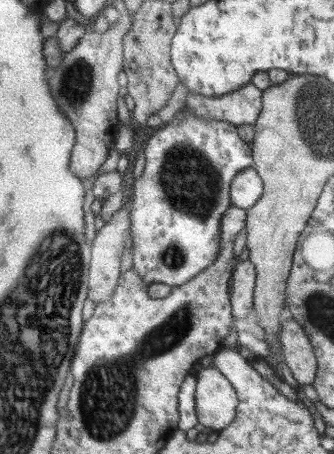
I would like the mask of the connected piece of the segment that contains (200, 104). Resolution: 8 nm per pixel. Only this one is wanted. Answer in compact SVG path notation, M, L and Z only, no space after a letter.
M247 83L237 90L217 97L206 97L188 92L185 97L185 106L192 114L205 120L220 120L235 126L253 125L262 107L261 95L262 90Z

